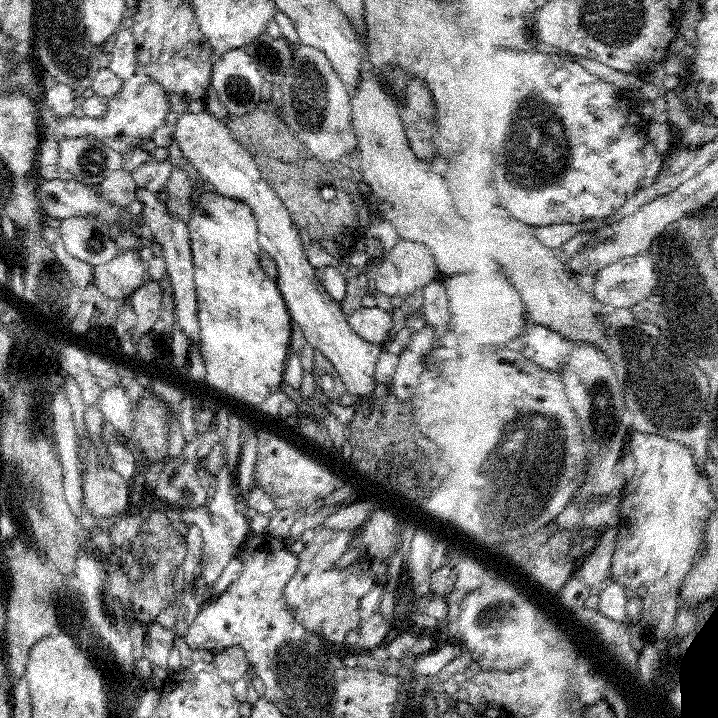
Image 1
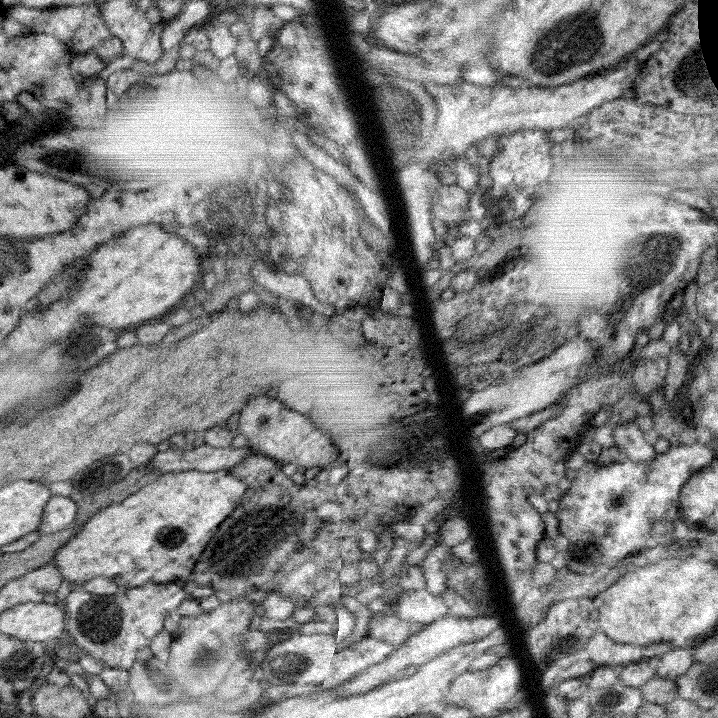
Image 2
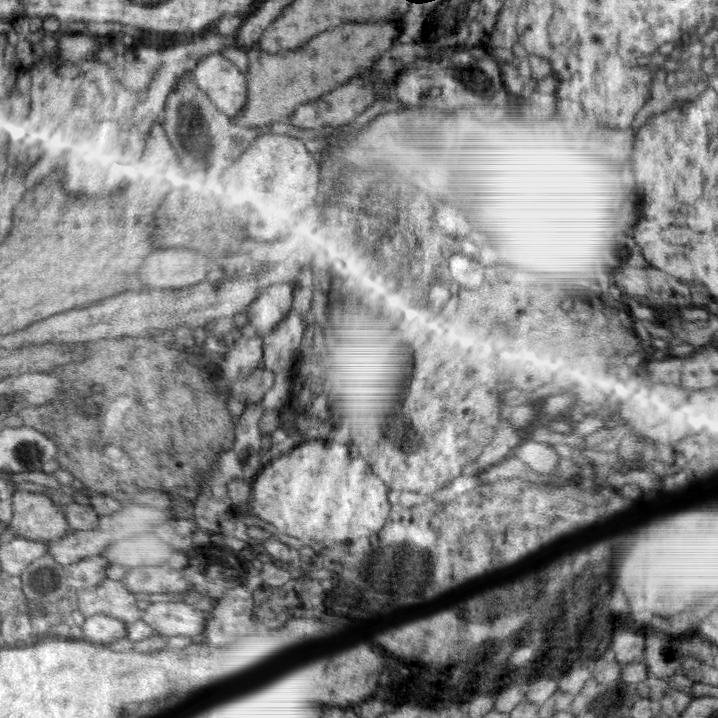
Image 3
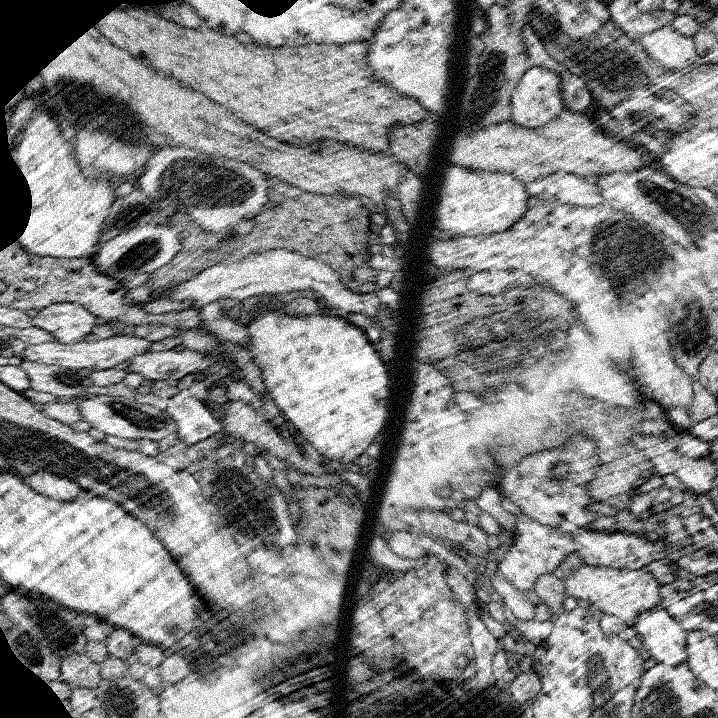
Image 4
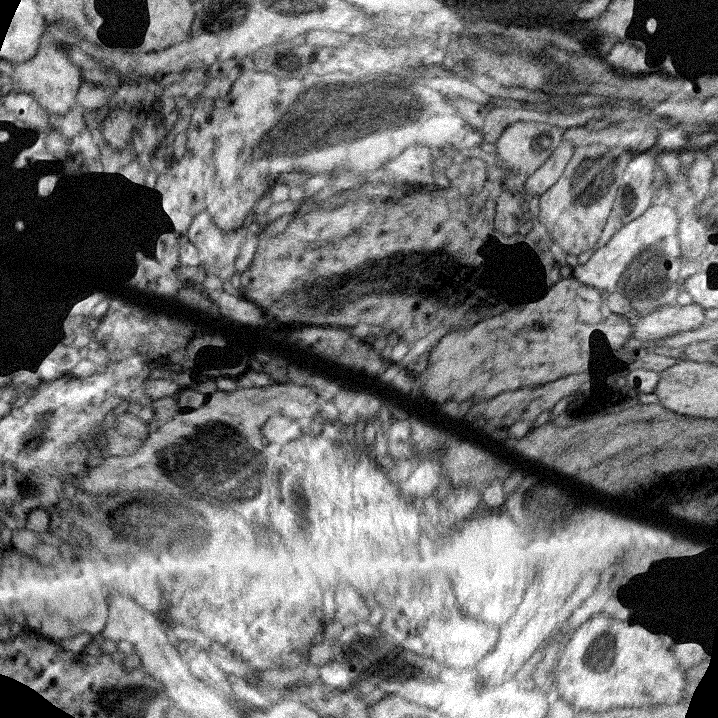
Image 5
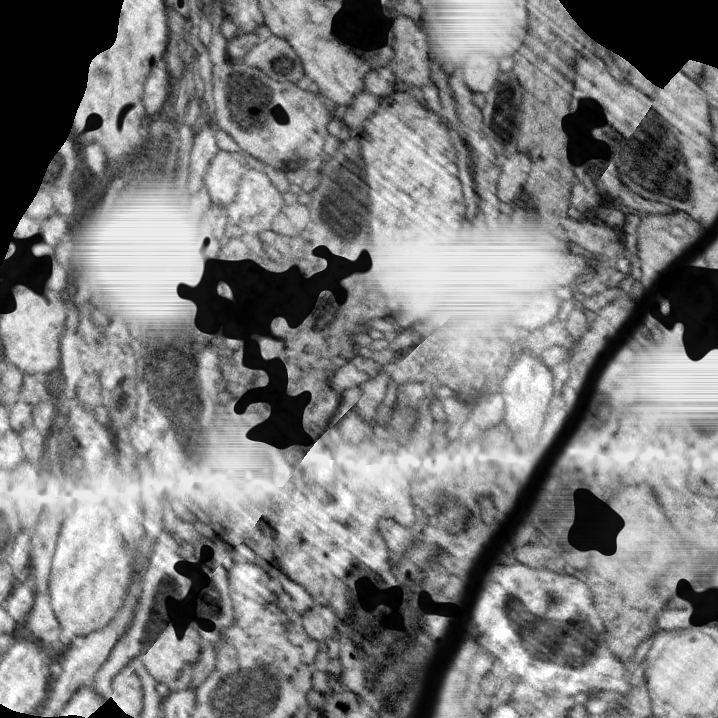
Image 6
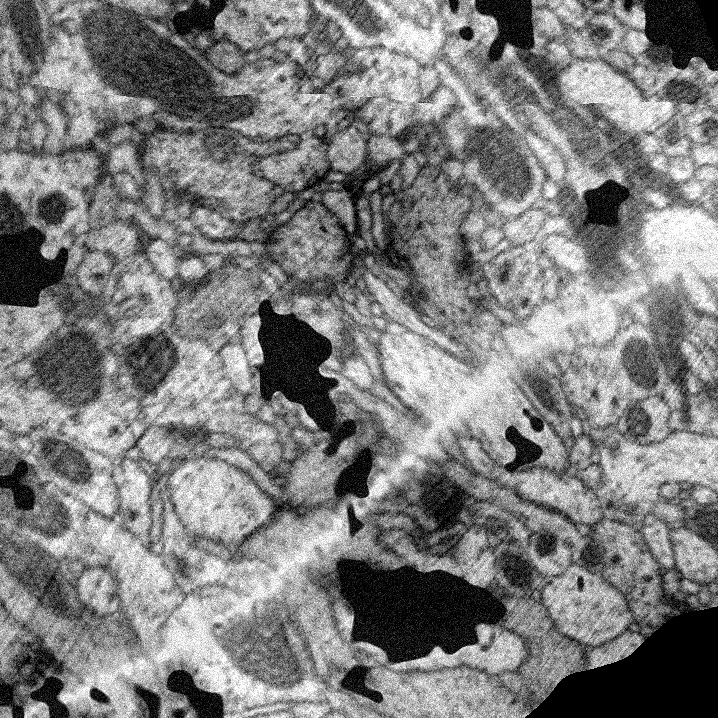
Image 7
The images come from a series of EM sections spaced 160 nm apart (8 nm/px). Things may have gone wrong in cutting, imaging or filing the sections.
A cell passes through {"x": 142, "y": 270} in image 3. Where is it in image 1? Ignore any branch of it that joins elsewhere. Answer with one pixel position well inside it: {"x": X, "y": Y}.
{"x": 410, "y": 265}

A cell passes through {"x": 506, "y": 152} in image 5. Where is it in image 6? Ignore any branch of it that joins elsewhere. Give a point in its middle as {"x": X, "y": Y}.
{"x": 222, "y": 178}

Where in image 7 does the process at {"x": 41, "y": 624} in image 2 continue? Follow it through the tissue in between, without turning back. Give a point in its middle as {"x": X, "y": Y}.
{"x": 697, "y": 561}

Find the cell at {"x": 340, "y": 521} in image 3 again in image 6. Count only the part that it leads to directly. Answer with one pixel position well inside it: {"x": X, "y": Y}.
{"x": 415, "y": 219}

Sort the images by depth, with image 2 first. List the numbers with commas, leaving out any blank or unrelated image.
2, 5, 6, 7, 1, 4, 3

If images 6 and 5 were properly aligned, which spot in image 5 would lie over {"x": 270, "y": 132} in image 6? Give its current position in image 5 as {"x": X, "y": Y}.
{"x": 574, "y": 206}

